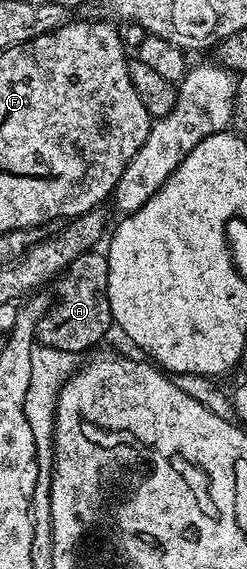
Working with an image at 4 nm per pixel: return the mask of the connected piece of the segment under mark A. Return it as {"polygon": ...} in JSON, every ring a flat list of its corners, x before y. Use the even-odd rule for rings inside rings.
{"polygon":[[100,251,79,254,69,264,56,281,57,297,52,297,44,318,37,322,36,339,55,350,74,354,88,353,96,349,101,339,114,327,109,295,107,294,107,274,109,262],[94,347,94,348,93,348],[88,348,93,348,89,349]]}

